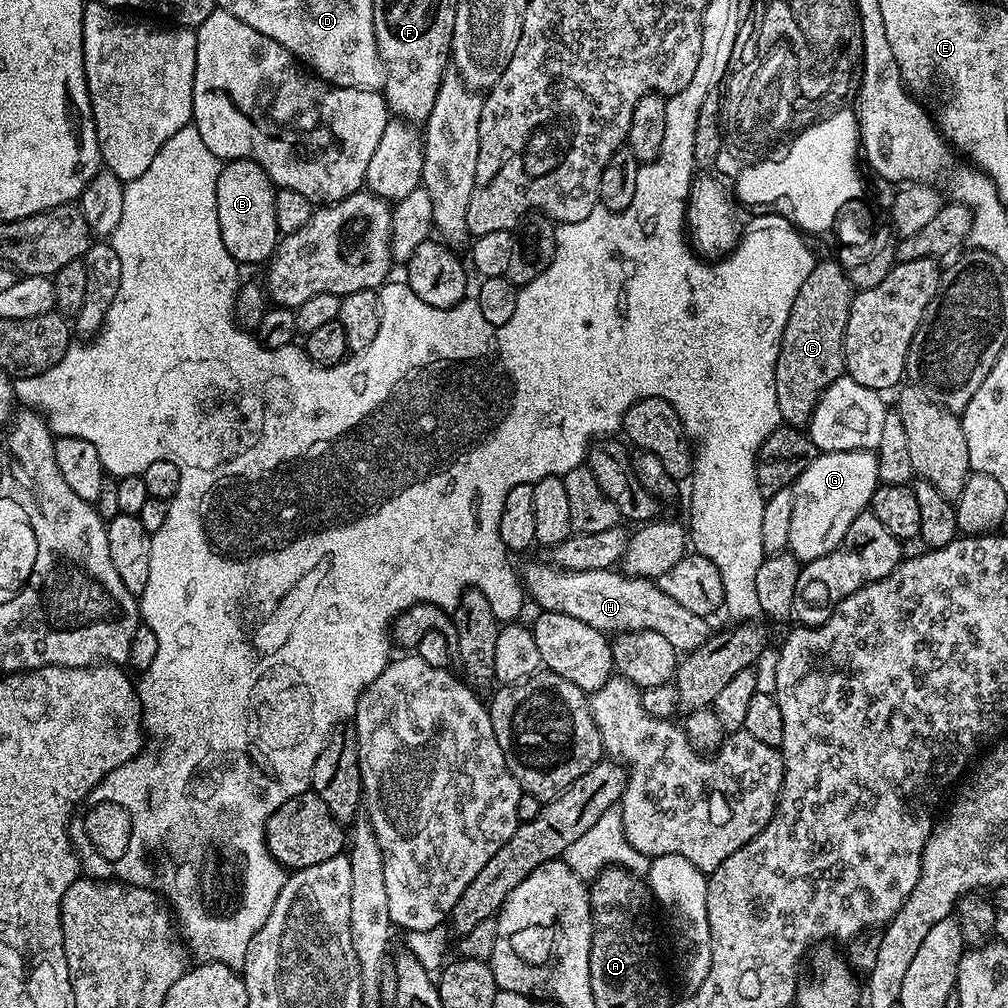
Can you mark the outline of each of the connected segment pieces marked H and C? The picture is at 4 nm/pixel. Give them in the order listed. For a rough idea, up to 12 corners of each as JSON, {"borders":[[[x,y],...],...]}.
{"borders":[[[522,568],[537,609],[605,634],[654,630],[677,653],[709,621],[620,570]],[[817,260],[776,363],[780,419],[803,429],[844,370],[854,289]]]}

